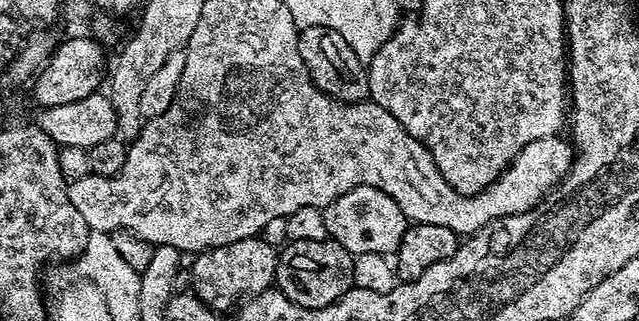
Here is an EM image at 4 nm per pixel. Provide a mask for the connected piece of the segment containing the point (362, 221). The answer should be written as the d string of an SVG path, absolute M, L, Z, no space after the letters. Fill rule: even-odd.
M357 186L325 207L324 224L330 239L338 242L350 254L357 256L376 253L390 256L401 244L408 220L400 204L396 204L396 200L388 196L388 192L375 186Z

